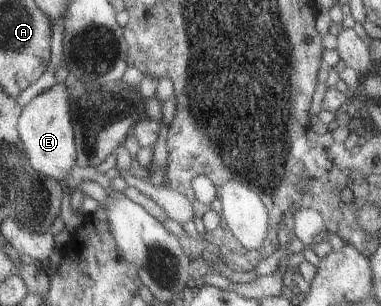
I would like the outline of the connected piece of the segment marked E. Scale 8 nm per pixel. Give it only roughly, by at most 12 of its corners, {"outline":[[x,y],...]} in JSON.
{"outline":[[68,83],[35,95],[16,123],[27,163],[65,180],[75,166]]}

